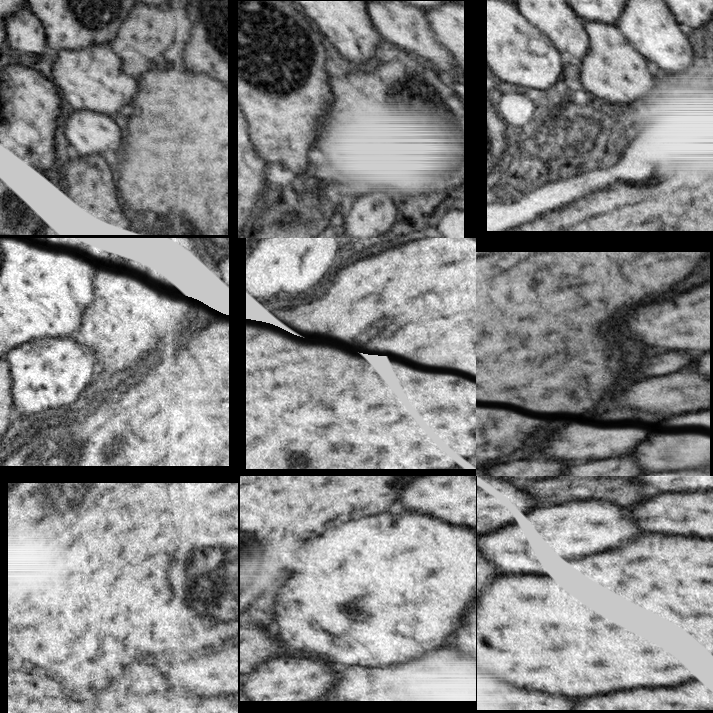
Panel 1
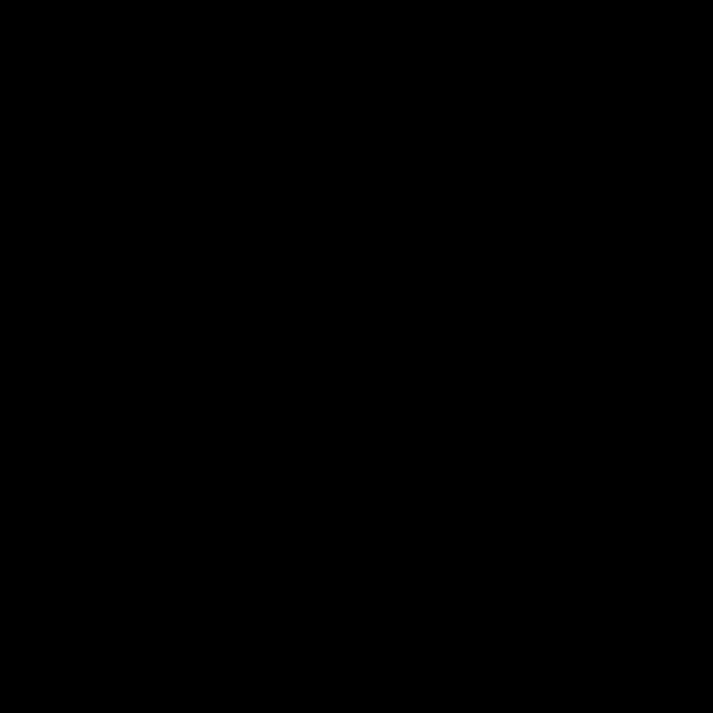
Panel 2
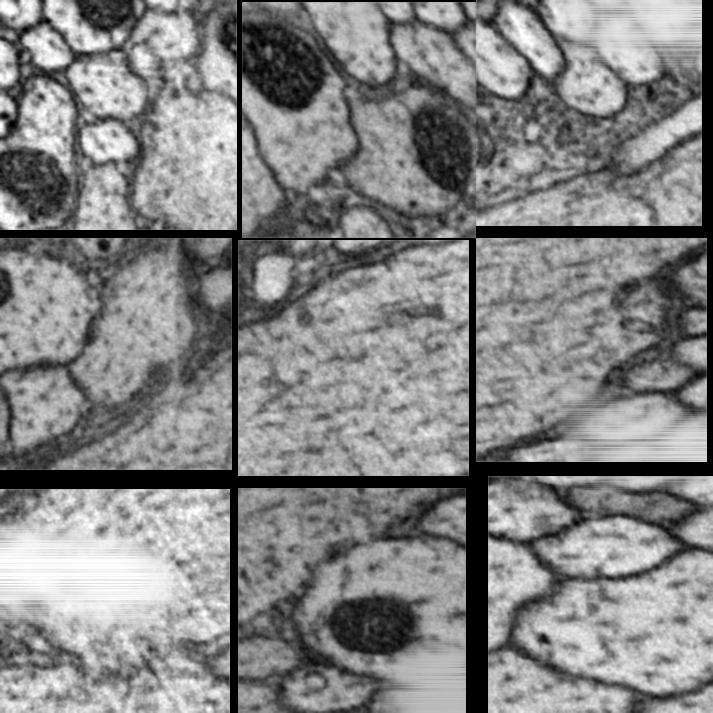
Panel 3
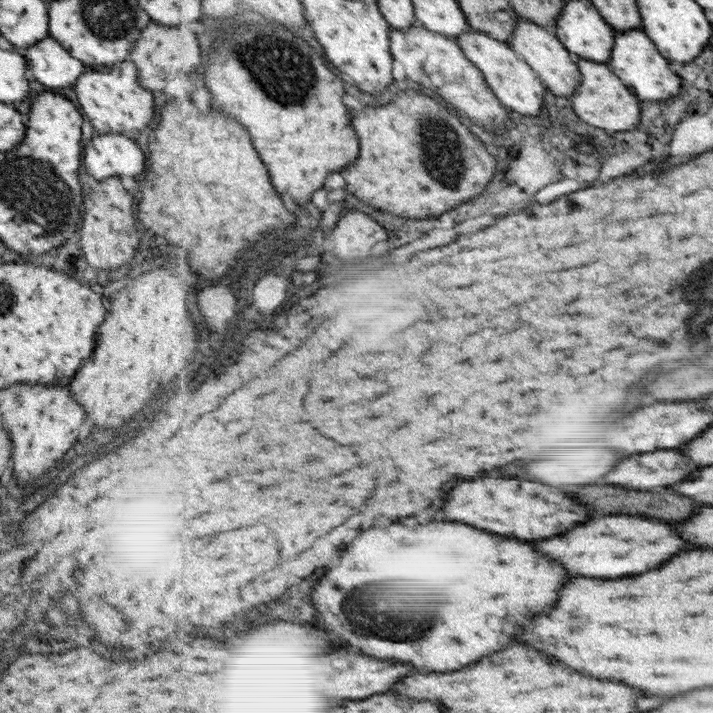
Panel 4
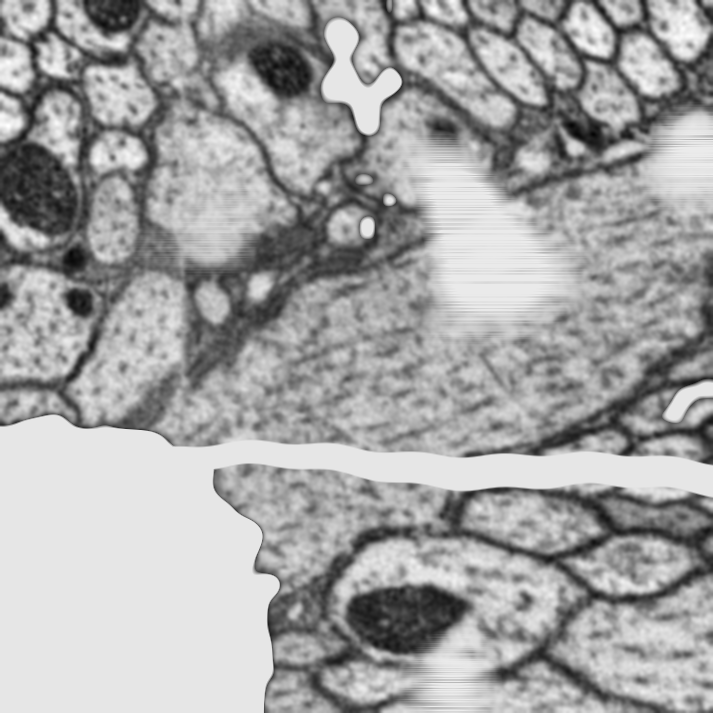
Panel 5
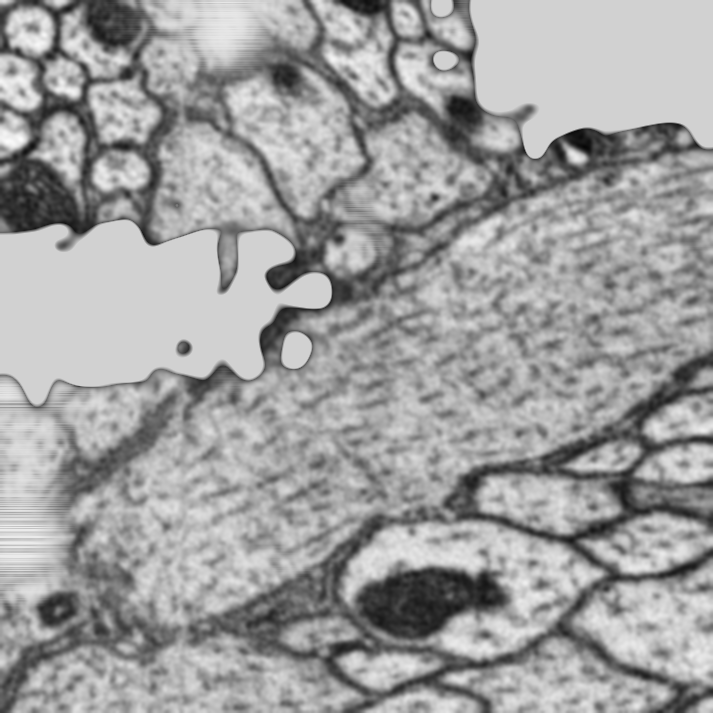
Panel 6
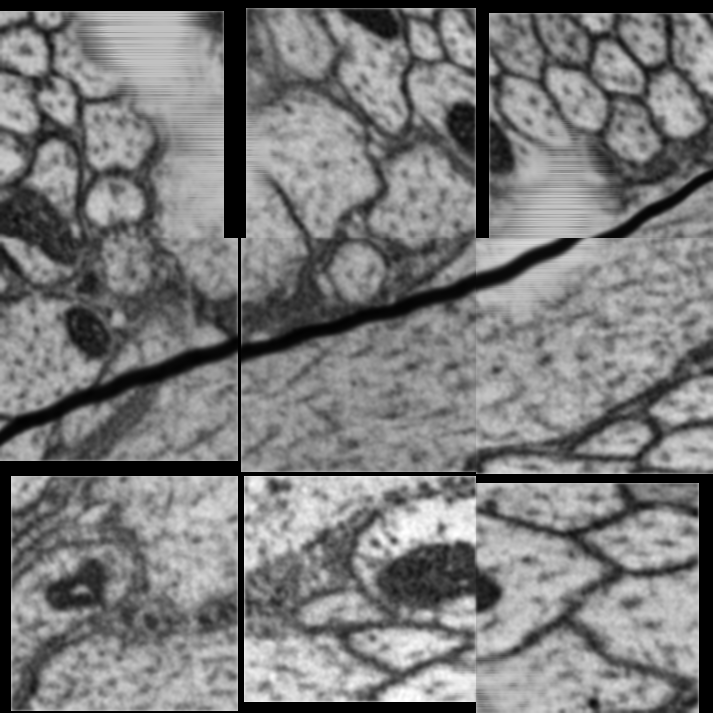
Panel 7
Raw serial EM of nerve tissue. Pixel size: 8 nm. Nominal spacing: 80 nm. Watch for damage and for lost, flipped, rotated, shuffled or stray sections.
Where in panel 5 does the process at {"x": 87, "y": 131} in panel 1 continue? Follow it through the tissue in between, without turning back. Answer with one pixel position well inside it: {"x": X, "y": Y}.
{"x": 110, "y": 149}

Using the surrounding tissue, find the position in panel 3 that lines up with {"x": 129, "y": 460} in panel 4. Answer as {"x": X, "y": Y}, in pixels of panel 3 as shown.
{"x": 123, "y": 454}

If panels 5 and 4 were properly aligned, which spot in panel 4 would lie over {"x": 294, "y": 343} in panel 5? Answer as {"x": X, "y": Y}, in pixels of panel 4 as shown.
{"x": 294, "y": 361}

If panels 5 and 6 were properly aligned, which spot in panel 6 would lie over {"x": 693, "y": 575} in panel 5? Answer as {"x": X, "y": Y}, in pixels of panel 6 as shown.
{"x": 693, "y": 555}

